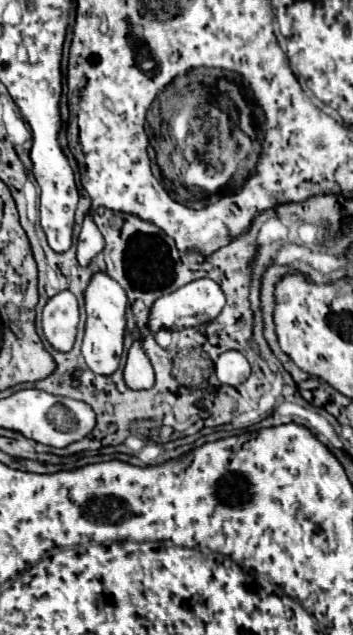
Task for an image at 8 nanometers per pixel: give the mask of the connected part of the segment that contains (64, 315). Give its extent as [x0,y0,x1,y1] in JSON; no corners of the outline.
[43,290,79,352]

